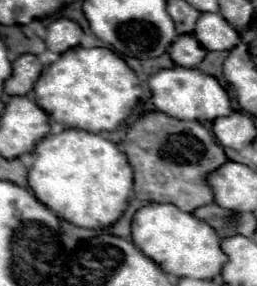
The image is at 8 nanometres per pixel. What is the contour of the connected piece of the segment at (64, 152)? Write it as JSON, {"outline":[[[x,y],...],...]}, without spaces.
{"outline":[[[65,129],[59,135],[41,139],[33,159],[29,185],[35,197],[65,221],[85,229],[99,229],[111,227],[125,213],[133,189],[133,169],[115,143],[81,129]]]}

